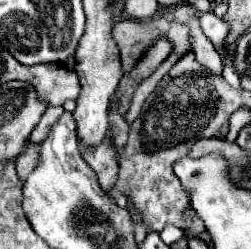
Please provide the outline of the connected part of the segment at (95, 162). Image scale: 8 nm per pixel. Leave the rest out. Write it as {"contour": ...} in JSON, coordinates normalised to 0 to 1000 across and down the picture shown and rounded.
{"contour":[[[434,554],[394,586],[394,594],[355,594],[331,602],[331,643],[378,683],[402,755],[442,779],[442,763],[458,755],[466,731],[466,627],[458,627],[458,594],[442,594]]]}

